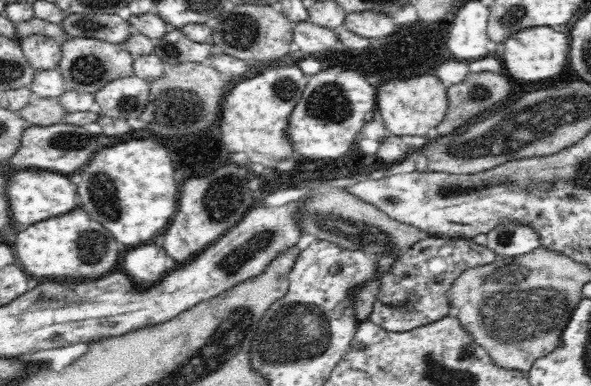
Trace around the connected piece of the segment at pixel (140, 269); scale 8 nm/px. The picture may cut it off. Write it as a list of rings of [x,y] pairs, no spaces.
[[[160,239],[153,240],[155,242],[149,241],[149,244],[133,248],[123,258],[123,266],[127,268],[125,273],[131,277],[131,281],[137,287],[153,286],[167,272],[171,272],[178,267],[178,264],[171,260],[171,257],[168,257]]]

